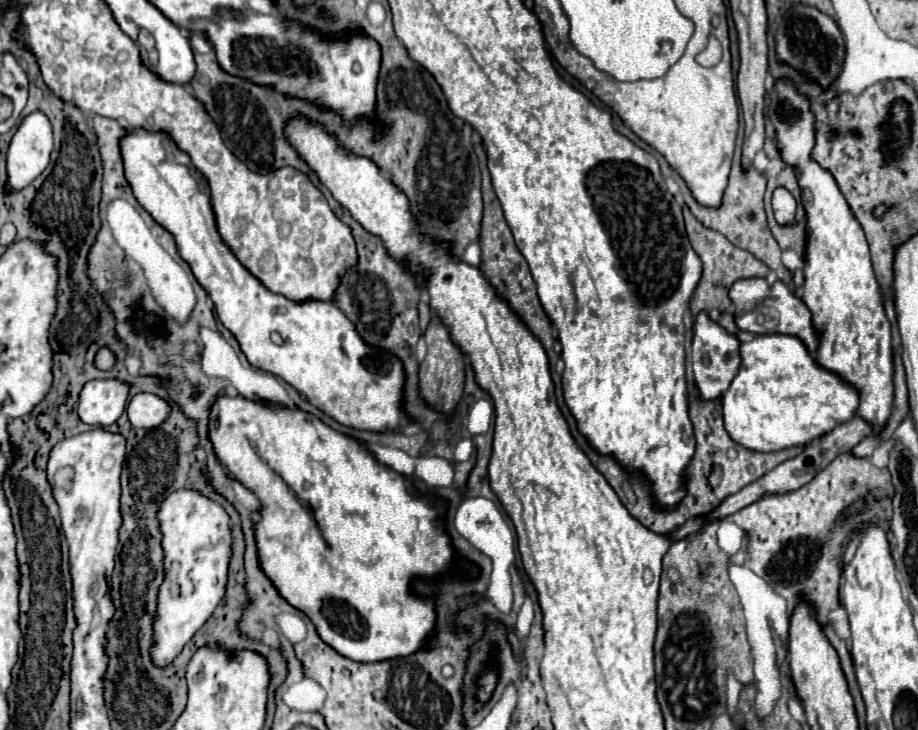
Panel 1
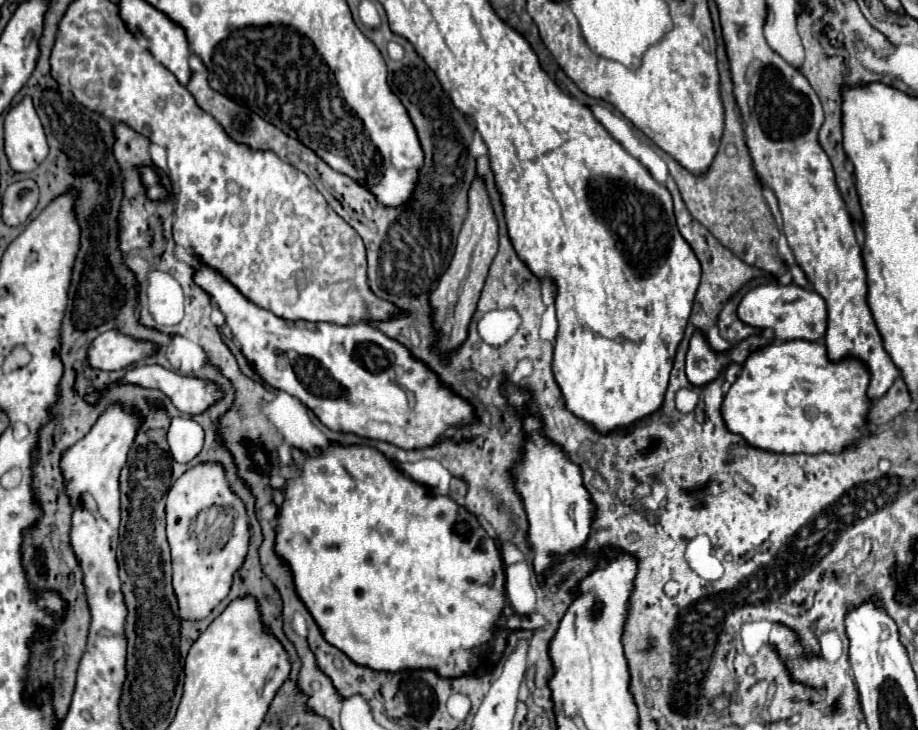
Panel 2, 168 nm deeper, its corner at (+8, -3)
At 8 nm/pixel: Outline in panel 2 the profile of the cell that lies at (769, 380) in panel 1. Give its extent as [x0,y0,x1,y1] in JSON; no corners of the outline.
[722,339,870,453]

